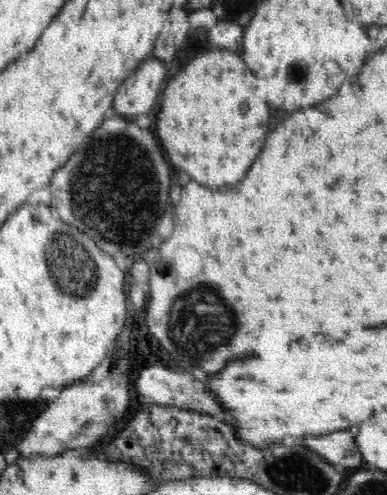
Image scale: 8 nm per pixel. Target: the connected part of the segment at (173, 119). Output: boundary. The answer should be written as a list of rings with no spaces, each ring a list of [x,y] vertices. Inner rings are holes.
[[[212,48],[192,58],[162,90],[156,134],[170,162],[206,186],[240,182],[270,130],[270,108],[248,76],[254,78],[242,54]]]

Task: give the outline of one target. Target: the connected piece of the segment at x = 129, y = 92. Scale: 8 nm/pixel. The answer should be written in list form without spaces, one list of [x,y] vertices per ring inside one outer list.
[[[149,55],[132,76],[118,87],[111,114],[119,114],[126,120],[135,120],[139,114],[148,114],[164,86],[167,63]]]

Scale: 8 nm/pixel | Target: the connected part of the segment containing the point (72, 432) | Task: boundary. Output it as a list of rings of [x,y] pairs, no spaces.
[[[112,360],[109,367],[109,376],[98,384],[91,384],[88,380],[80,383],[72,383],[70,388],[60,392],[58,400],[54,400],[30,426],[26,438],[20,442],[20,454],[22,456],[46,456],[55,457],[62,451],[91,447],[99,442],[104,434],[108,434],[126,414],[130,408],[130,398],[132,398],[132,387],[130,386],[130,376],[126,370],[120,368],[120,360]]]

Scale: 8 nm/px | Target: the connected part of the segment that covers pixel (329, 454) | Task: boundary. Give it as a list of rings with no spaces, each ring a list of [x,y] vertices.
[[[340,430],[328,436],[308,436],[304,438],[306,447],[312,448],[320,457],[338,468],[356,468],[362,462],[362,454],[356,446],[354,434],[348,430]]]

